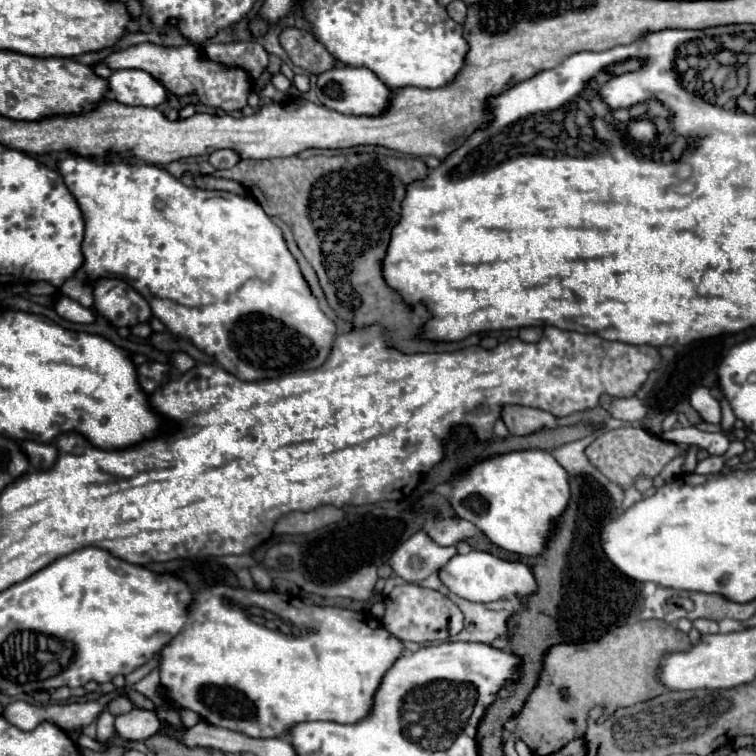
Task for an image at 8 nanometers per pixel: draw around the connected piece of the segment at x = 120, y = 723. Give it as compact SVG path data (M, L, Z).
M132 709L116 717L116 733L128 741L144 741L162 729L154 711Z

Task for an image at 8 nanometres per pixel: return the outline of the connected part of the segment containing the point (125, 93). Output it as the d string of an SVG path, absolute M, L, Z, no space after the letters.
M118 69L108 77L108 89L122 105L158 107L166 101L166 89L146 71Z

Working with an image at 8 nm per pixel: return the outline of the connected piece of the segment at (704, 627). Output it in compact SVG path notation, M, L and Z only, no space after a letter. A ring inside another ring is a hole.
M696 619L696 621L692 621L692 625L702 635L706 635L706 633L718 633L718 623L716 621L710 621L710 619Z

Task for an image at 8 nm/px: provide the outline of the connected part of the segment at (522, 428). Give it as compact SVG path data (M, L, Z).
M504 405L502 419L512 435L528 435L542 427L556 427L556 417L548 411L524 407L524 405Z

